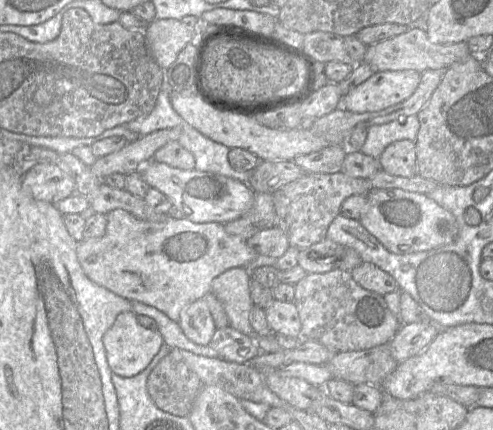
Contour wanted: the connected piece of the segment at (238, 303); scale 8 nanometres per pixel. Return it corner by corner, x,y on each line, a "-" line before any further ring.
246,267
226,270
212,281
211,292
220,300
227,313
229,326
254,337
250,323
253,302
250,295
251,273

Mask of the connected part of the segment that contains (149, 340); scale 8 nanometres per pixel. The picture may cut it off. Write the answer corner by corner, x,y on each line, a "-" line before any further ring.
132,311
122,312
115,319
102,338
107,363
111,371
122,377
131,377
142,370
152,361
164,343
157,330
150,330
141,326
137,315

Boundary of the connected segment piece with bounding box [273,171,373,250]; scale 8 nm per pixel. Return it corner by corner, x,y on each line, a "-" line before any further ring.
305,174
273,193
277,227
288,237
290,246
306,250
327,236
333,220
341,213
343,202
352,195
367,195
373,190
369,179
334,174

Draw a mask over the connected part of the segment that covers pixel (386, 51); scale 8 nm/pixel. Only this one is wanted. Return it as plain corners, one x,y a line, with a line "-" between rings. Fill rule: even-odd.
415,28
393,38
369,45
363,62
371,66
374,72
415,70
422,74
427,70
447,69
470,54
467,42
436,44
429,40
425,30

